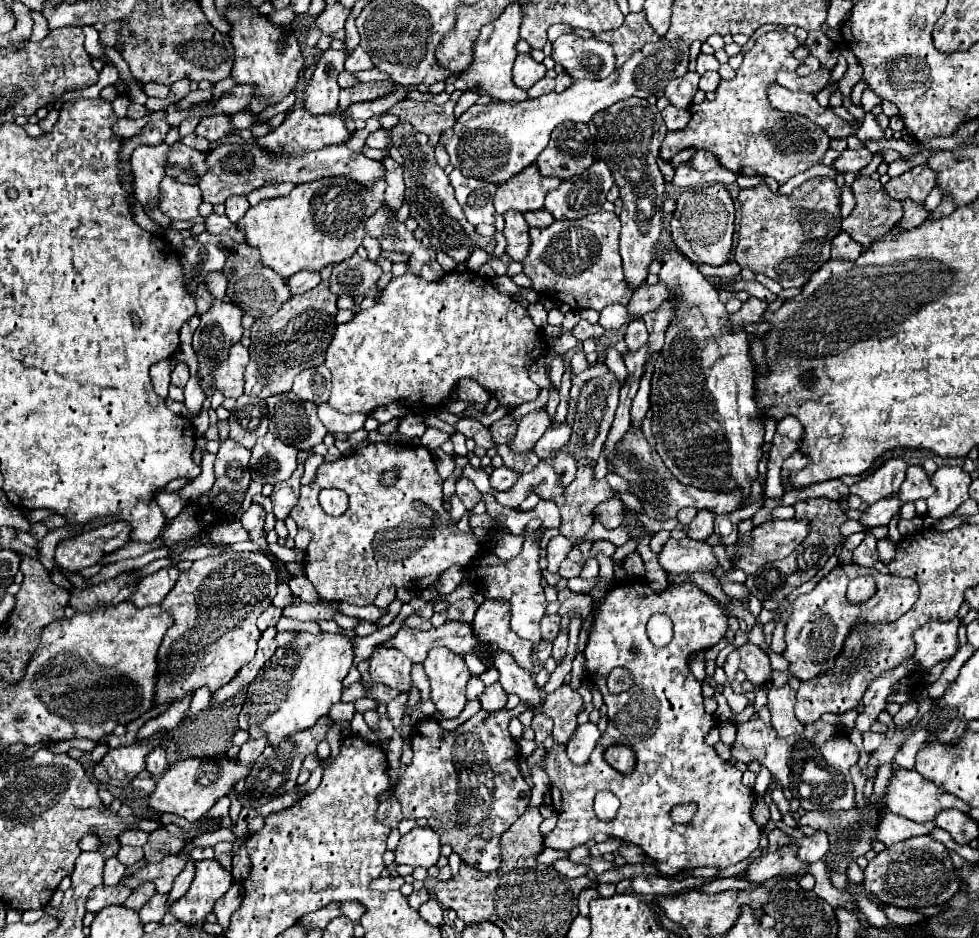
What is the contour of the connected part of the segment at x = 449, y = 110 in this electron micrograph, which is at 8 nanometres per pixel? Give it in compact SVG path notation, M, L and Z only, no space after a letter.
M404 99L396 103L388 113L400 117L402 121L408 121L418 133L428 135L430 145L436 145L440 139L440 133L456 123L454 105L456 101L434 105L434 103L416 103L416 101Z

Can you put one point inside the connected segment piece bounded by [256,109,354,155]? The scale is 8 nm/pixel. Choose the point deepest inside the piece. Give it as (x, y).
(300, 131)

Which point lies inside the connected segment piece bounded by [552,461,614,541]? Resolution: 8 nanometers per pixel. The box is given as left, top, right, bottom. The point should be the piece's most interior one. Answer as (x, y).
(584, 493)

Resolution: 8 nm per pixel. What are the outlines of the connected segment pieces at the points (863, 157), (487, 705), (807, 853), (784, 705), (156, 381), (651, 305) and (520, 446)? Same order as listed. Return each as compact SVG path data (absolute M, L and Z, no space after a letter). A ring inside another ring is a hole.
M862 149L862 151L842 151L840 159L836 159L836 163L832 165L836 171L840 173L858 173L862 167L866 167L870 161L872 161L872 153L868 149Z
M494 683L484 689L484 693L480 695L480 703L486 711L498 711L506 705L506 691L500 687L500 683Z
M818 831L814 833L812 837L804 837L802 841L796 841L800 845L800 851L798 851L798 857L804 861L804 863L810 863L810 861L818 861L824 857L824 853L828 851L828 835L826 831Z
M788 685L770 687L770 691L768 691L772 727L776 729L778 737L788 737L788 735L804 731L804 725L794 715L794 701L796 701L796 693Z
M166 359L166 361L156 363L156 365L150 369L150 377L152 377L154 391L156 391L160 397L166 397L166 395L168 395L170 373L172 373L174 367L176 367L176 359Z
M660 281L656 285L648 285L644 283L642 287L638 287L628 303L628 311L636 317L642 317L648 311L654 311L662 305L662 301L668 297L668 287L664 287Z
M538 409L538 411L532 411L528 413L522 423L518 425L518 431L514 435L514 439L508 443L508 447L514 451L514 453L530 453L534 443L544 435L544 431L548 429L550 425L550 417L546 411Z

